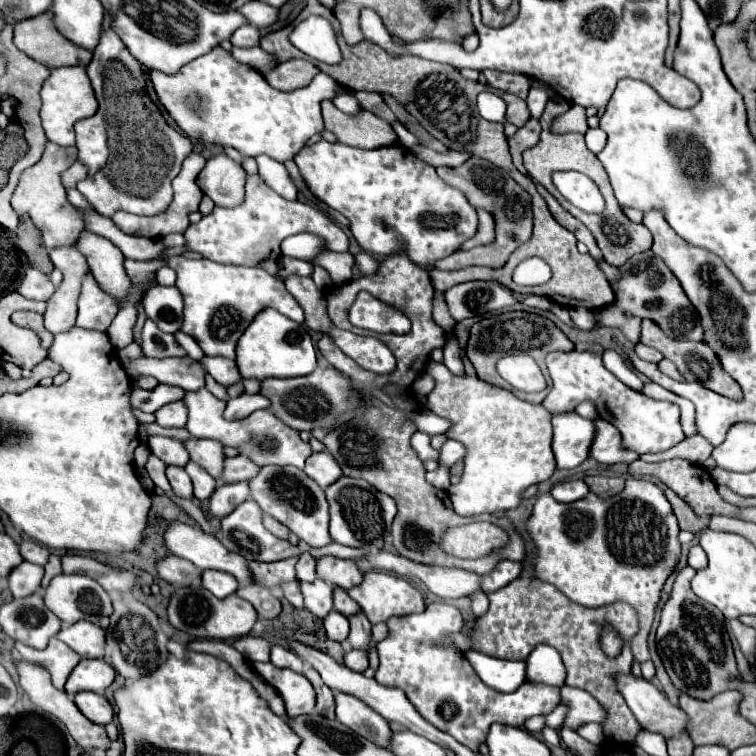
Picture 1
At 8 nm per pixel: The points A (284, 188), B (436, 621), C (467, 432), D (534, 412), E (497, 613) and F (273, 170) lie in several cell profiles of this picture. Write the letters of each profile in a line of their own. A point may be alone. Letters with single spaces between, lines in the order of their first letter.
A F
B
C D
E

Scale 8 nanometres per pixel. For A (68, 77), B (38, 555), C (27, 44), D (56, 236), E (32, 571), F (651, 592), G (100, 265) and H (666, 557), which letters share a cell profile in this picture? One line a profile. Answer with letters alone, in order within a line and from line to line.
A
B
C
D
E
F H
G

